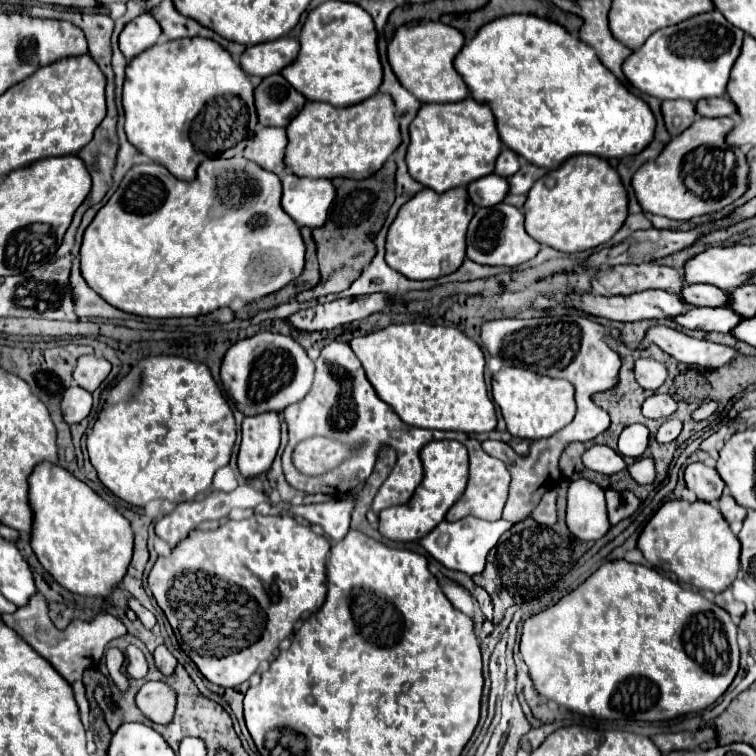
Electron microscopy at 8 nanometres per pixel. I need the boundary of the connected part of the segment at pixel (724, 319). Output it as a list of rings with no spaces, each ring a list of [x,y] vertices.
[[[691,306],[685,316],[673,318],[673,320],[689,330],[697,328],[697,330],[705,330],[705,332],[727,334],[743,320],[743,316],[727,306],[725,308],[695,308],[695,306]]]

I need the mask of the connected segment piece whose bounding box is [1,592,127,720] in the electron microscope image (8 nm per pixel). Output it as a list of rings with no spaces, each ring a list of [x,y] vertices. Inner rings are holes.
[[[37,592],[25,606],[17,608],[17,612],[13,614],[3,614],[1,616],[5,620],[5,624],[9,628],[13,628],[29,646],[33,646],[45,660],[51,662],[51,666],[71,684],[73,692],[75,692],[75,700],[79,704],[79,712],[81,712],[81,718],[85,720],[87,714],[89,714],[89,702],[85,698],[85,688],[83,688],[83,682],[81,682],[81,676],[83,676],[83,670],[89,668],[91,664],[97,664],[103,656],[103,650],[105,646],[113,640],[113,638],[119,638],[127,632],[125,624],[107,614],[107,612],[101,612],[95,616],[95,620],[89,622],[83,620],[73,620],[65,630],[59,630],[47,616],[47,598]]]

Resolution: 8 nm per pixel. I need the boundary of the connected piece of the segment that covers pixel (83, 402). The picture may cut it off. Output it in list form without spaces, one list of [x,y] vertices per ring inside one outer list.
[[[77,384],[71,386],[61,398],[61,412],[63,412],[63,420],[69,426],[79,424],[91,412],[91,392],[87,392]]]

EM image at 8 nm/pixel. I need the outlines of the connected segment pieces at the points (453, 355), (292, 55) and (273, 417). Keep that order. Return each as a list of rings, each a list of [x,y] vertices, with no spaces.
[[[423,322],[391,324],[367,336],[353,338],[353,352],[361,360],[377,396],[383,402],[387,402],[405,424],[417,428],[431,428],[431,430],[457,430],[467,434],[491,432],[497,426],[495,406],[487,394],[487,386],[483,378],[483,370],[485,370],[483,350],[457,328],[431,326]]]
[[[279,38],[273,42],[261,42],[249,46],[241,56],[241,68],[255,78],[267,78],[271,74],[281,74],[285,64],[293,64],[299,54],[299,40]]]
[[[277,412],[245,416],[237,454],[237,466],[245,478],[253,478],[271,468],[279,448],[279,430],[281,422]]]

